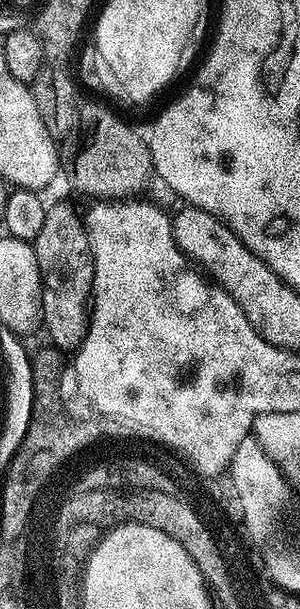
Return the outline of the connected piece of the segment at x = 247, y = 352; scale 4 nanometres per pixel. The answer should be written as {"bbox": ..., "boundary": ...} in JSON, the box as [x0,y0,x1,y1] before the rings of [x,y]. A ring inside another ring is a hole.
{"bbox":[74,199,274,450],"boundary":[[[144,199],[101,200],[84,217],[94,263],[94,283],[88,334],[74,353],[80,361],[77,383],[80,387],[84,385],[82,393],[88,393],[96,405],[104,405],[106,412],[144,425],[148,433],[158,434],[176,450],[188,443],[182,437],[188,435],[194,423],[218,421],[218,405],[244,405],[248,391],[252,393],[252,389],[270,383],[274,375],[274,345],[266,343],[250,327],[250,319],[242,315],[242,307],[238,307],[226,290],[184,256],[172,234],[172,217],[158,206],[140,200]],[[172,273],[192,278],[192,321],[176,317],[164,305],[164,293],[160,289],[164,289],[164,281]]]}

